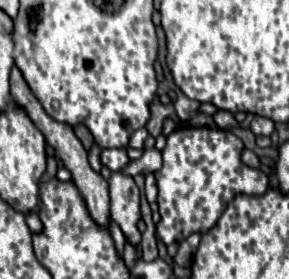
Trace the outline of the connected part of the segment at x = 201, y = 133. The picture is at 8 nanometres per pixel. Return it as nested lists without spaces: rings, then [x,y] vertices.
[[[186,126],[186,128],[178,128],[174,130],[168,138],[166,138],[166,148],[162,150],[162,168],[156,174],[158,180],[158,212],[160,212],[160,222],[156,224],[156,238],[170,246],[174,242],[182,242],[186,240],[190,234],[198,232],[204,234],[208,232],[208,228],[212,228],[216,224],[216,220],[220,218],[220,212],[224,212],[224,208],[238,196],[238,194],[246,194],[246,196],[262,196],[268,190],[268,178],[264,172],[250,168],[242,162],[242,150],[244,144],[242,140],[228,132],[228,130],[220,130],[220,128],[194,128],[194,126]]]

